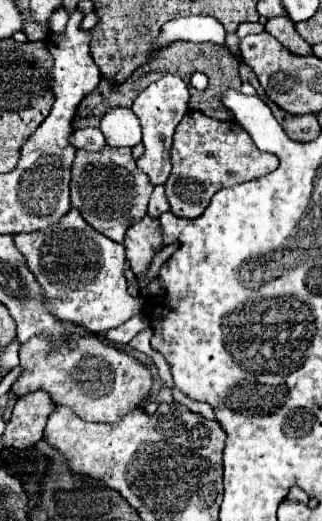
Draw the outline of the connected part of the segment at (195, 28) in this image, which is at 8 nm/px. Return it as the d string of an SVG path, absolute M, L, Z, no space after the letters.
M188 16L188 18L170 20L168 24L164 24L158 44L166 46L176 41L202 43L210 40L226 48L224 38L226 38L226 32L218 20L206 18L206 16L194 16L194 18Z

